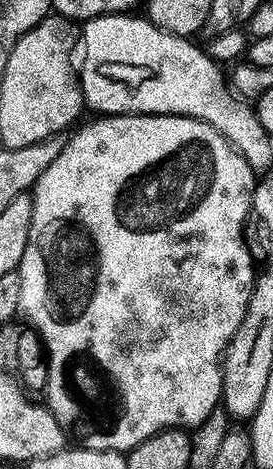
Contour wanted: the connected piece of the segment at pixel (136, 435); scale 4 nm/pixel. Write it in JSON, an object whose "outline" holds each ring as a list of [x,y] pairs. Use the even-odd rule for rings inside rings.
{"outline":[[[122,113],[93,117],[90,123],[83,123],[72,132],[74,135],[70,139],[64,140],[59,157],[55,157],[55,161],[51,161],[51,165],[47,165],[47,169],[43,169],[43,173],[33,184],[31,188],[32,225],[41,227],[41,223],[49,223],[49,219],[71,217],[77,213],[77,217],[93,231],[95,239],[99,241],[99,249],[101,249],[101,259],[97,259],[97,261],[101,261],[99,289],[97,289],[97,295],[95,295],[89,311],[81,317],[81,321],[77,321],[73,327],[71,325],[65,325],[65,327],[55,325],[47,315],[43,315],[43,307],[39,309],[39,303],[43,305],[43,291],[39,289],[39,277],[33,277],[33,269],[27,271],[27,257],[23,257],[20,267],[16,270],[17,276],[21,278],[20,314],[26,320],[29,320],[30,317],[45,317],[45,329],[35,329],[39,339],[45,342],[45,347],[49,350],[49,372],[45,375],[45,399],[43,398],[43,403],[57,418],[57,424],[66,432],[72,433],[74,431],[81,438],[79,440],[80,446],[89,451],[128,453],[135,445],[147,441],[147,437],[160,431],[166,431],[172,427],[182,429],[198,427],[200,423],[207,421],[207,417],[211,417],[213,411],[218,410],[221,401],[221,360],[225,348],[228,347],[234,333],[239,329],[247,305],[253,296],[255,259],[247,242],[245,218],[250,218],[251,215],[255,172],[251,169],[251,165],[247,165],[245,158],[238,151],[234,151],[232,145],[214,127],[207,125],[202,119],[190,119],[187,115],[130,115]],[[101,371],[109,378],[109,384],[106,385],[105,391],[114,399],[114,403],[109,399],[101,400],[105,395],[104,389],[101,388],[105,383]],[[112,407],[113,420],[101,419],[101,415],[97,411],[109,411]]]}

